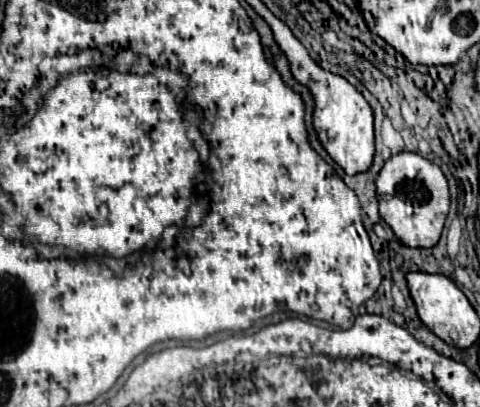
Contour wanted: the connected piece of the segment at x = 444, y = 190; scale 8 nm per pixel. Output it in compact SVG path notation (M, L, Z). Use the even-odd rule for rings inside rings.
M400 151L392 155L376 177L376 193L380 199L380 217L392 227L394 235L408 247L434 247L444 229L450 207L448 181L440 167L418 153Z

